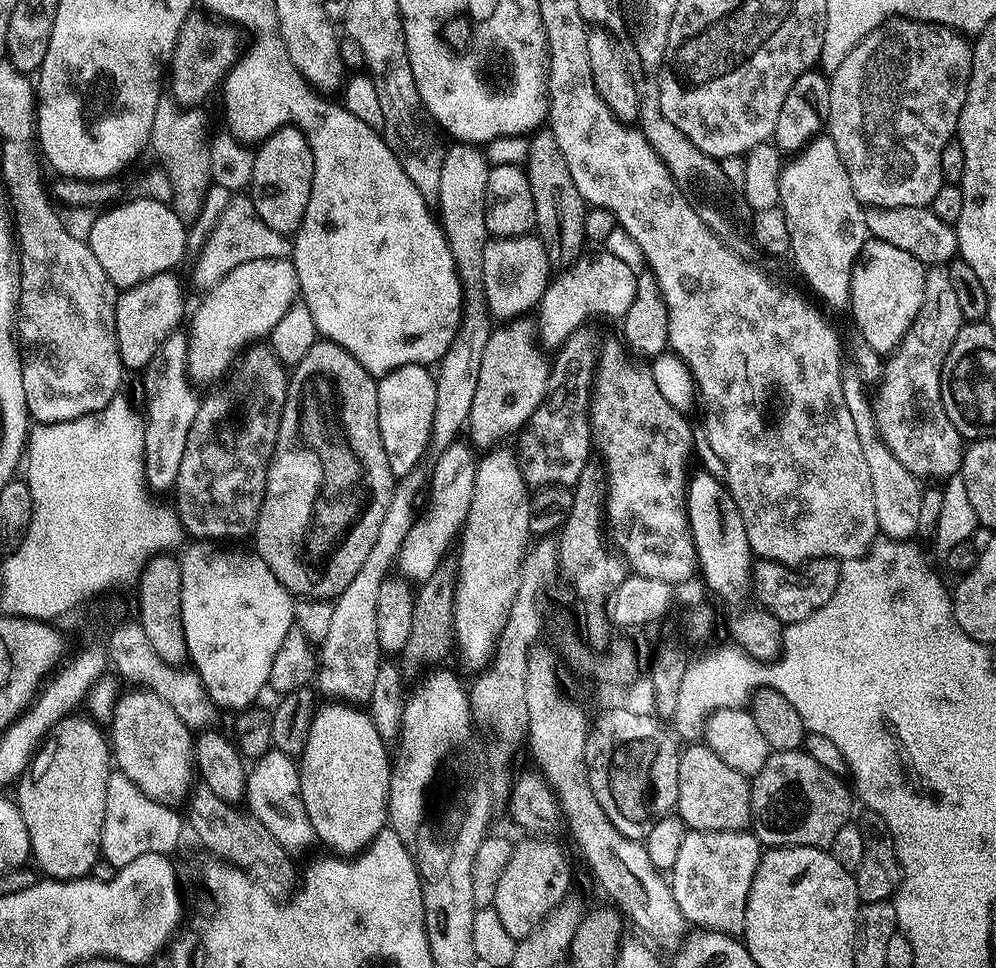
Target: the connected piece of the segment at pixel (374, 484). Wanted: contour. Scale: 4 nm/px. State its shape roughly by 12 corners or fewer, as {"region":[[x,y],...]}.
{"region":[[333,340],[291,369],[254,551],[342,594],[394,477],[377,377]]}

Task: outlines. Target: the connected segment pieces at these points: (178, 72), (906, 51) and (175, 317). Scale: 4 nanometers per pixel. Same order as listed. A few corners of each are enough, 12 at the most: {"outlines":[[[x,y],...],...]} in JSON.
{"outlines":[[[193,10],[170,61],[170,96],[203,105],[242,52],[231,23]],[[885,19],[830,76],[861,205],[931,205],[973,45]],[[154,274],[116,298],[118,354],[143,370],[181,327],[184,288]]]}

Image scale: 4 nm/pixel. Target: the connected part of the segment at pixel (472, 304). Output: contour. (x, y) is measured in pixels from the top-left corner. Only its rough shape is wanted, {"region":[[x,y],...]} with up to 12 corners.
{"region":[[444,152],[438,223],[460,279],[460,325],[434,372],[430,444],[457,443],[494,327],[482,282],[490,165]]}

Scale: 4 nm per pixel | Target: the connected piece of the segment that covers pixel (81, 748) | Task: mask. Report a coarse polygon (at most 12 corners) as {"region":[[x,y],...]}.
{"region":[[80,714],[44,737],[14,802],[45,877],[101,859],[110,744]]}

